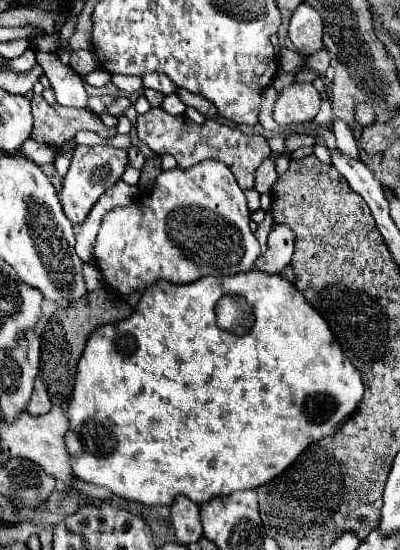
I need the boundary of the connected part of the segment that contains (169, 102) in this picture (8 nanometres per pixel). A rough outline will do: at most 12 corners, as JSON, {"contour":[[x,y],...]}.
{"contour":[[176,93],[166,95],[160,107],[170,115],[182,115],[186,105]]}

